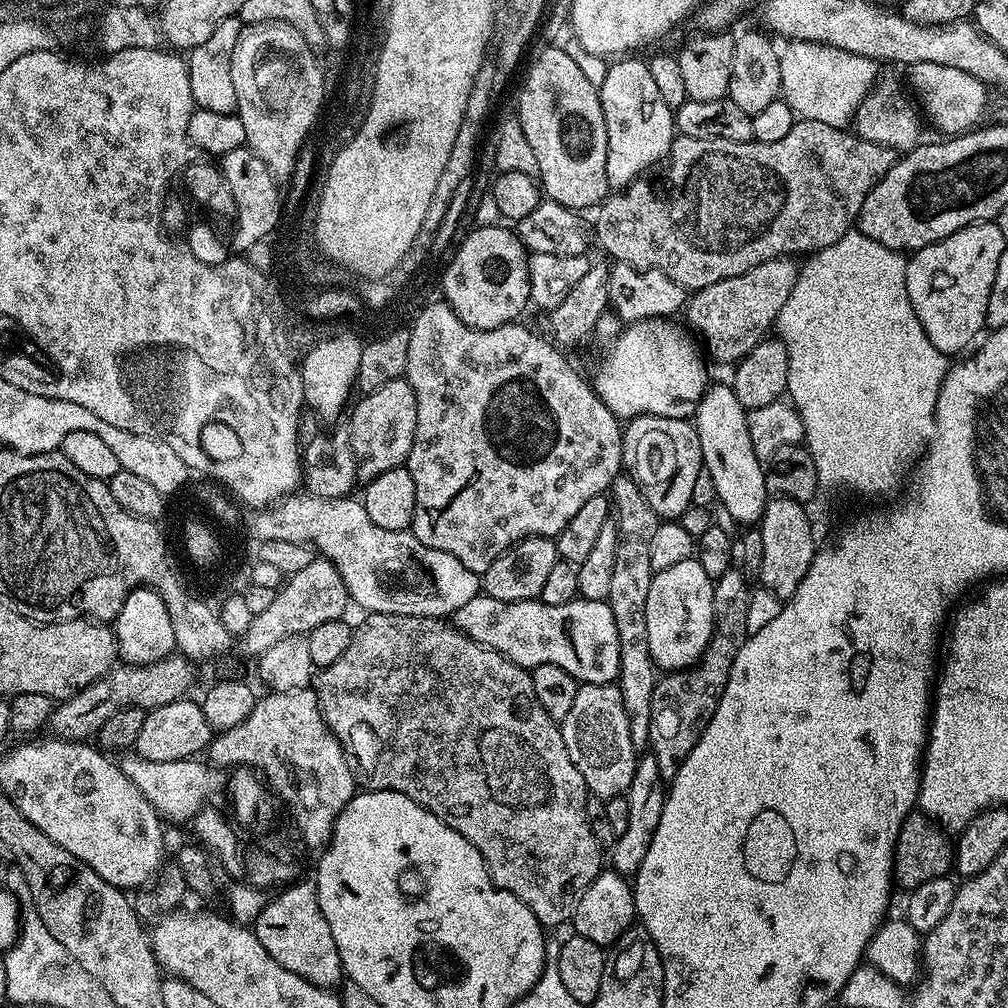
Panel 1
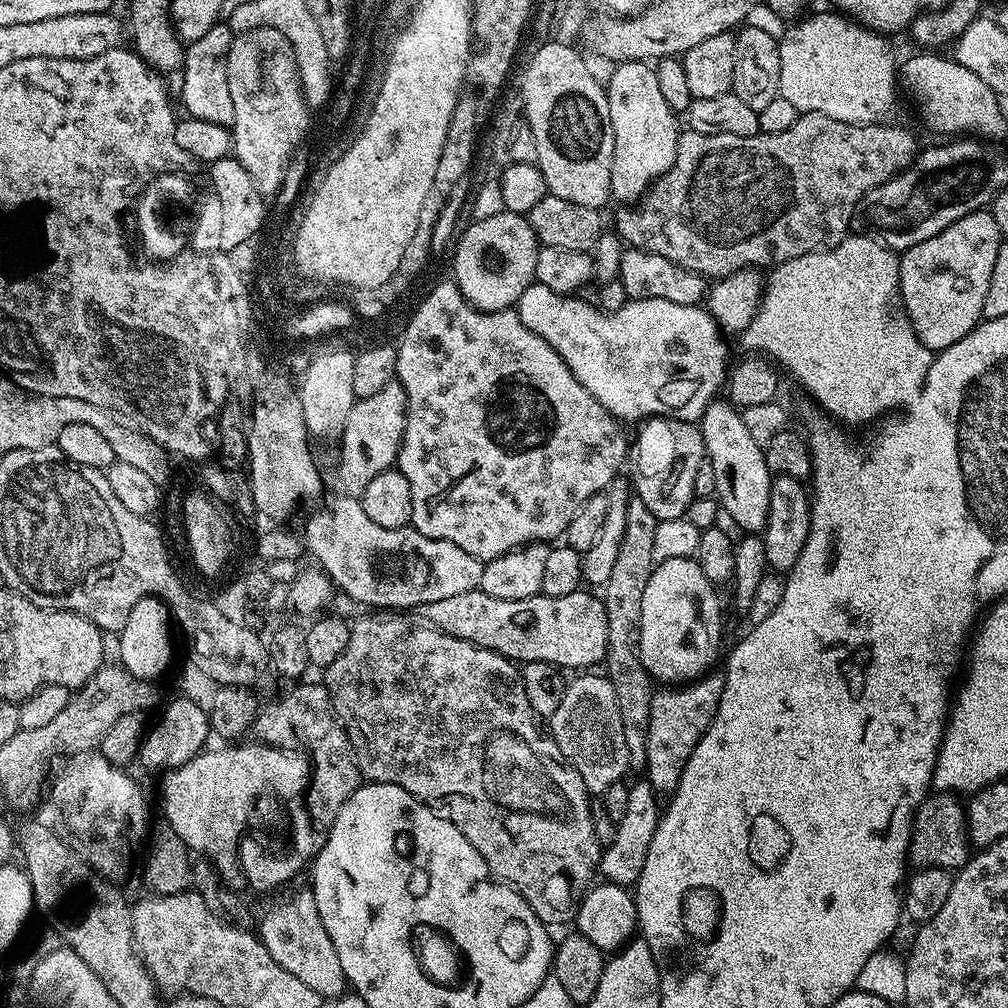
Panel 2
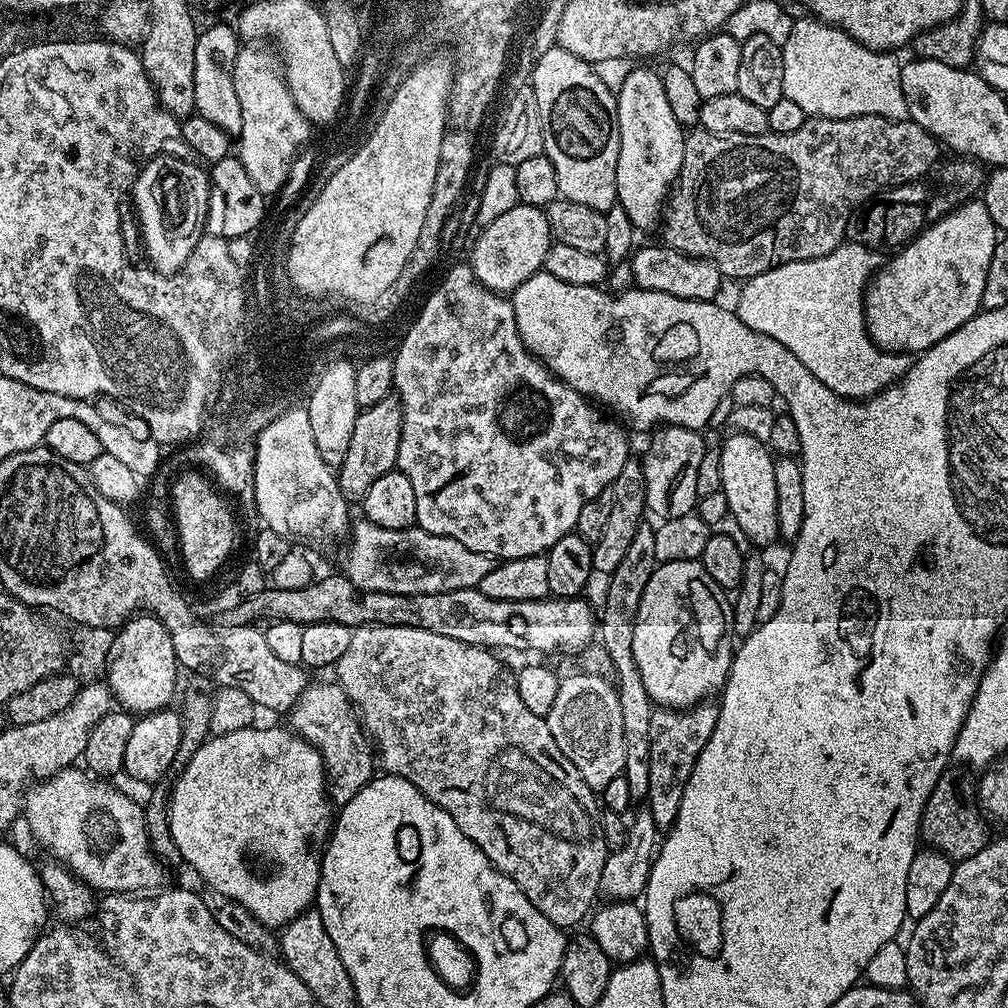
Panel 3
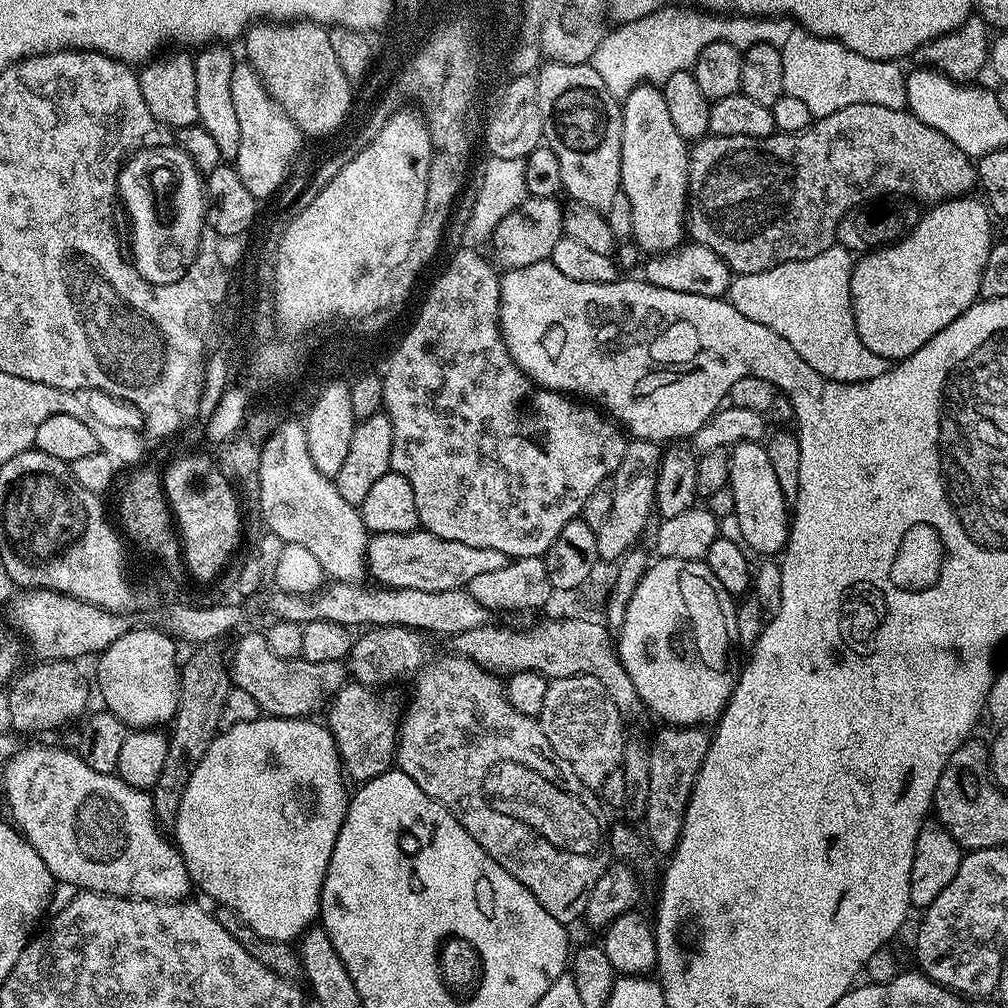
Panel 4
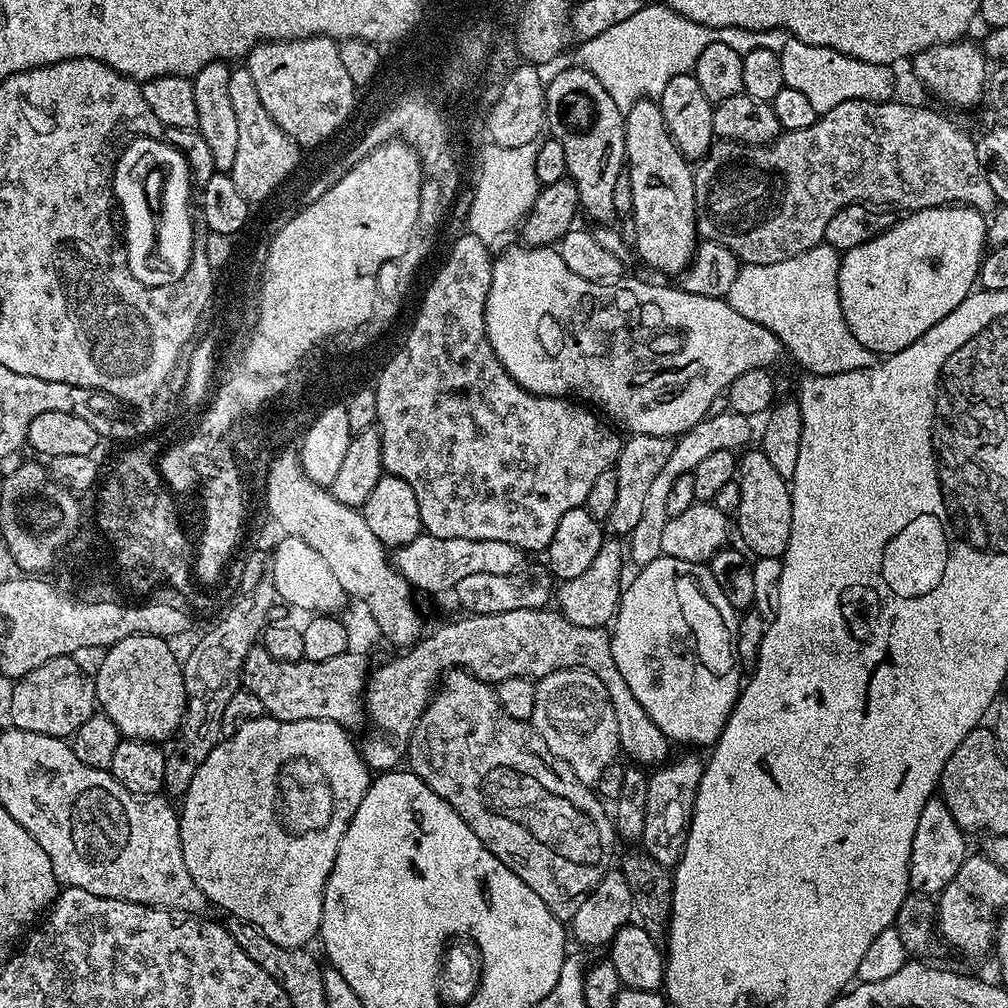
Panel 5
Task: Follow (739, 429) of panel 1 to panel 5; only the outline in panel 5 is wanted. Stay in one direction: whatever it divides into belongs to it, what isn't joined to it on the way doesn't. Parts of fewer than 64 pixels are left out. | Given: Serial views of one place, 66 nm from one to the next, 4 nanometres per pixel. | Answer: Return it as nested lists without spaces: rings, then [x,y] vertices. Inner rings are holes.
[[[748,450],[738,460],[738,483],[740,501],[734,514],[734,524],[740,527],[740,536],[745,544],[743,547],[756,558],[783,557],[792,533],[792,490],[789,481],[774,470],[774,465],[764,452]]]

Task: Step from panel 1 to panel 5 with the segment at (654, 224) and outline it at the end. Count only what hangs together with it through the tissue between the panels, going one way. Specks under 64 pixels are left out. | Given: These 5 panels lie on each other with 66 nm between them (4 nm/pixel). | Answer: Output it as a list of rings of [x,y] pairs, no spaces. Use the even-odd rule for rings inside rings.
[[[852,100],[834,106],[829,112],[823,113],[814,122],[814,126],[806,126],[806,130],[793,132],[781,131],[771,144],[739,144],[733,140],[717,139],[704,159],[695,165],[692,181],[694,182],[694,198],[696,199],[696,231],[700,240],[718,242],[726,246],[745,264],[773,264],[786,258],[794,258],[814,246],[824,243],[826,222],[851,204],[869,206],[887,206],[889,209],[904,208],[905,213],[941,208],[947,204],[965,204],[968,208],[988,210],[997,203],[994,190],[990,190],[990,182],[986,182],[986,174],[978,162],[976,140],[968,137],[952,121],[932,108],[919,108],[916,104],[894,104],[895,102],[876,103],[870,100]]]

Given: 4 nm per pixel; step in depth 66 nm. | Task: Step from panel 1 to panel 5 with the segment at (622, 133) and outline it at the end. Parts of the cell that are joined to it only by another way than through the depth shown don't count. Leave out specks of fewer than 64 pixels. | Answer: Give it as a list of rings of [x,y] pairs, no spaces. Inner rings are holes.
[[[649,98],[647,100],[640,100],[634,107],[627,109],[624,137],[626,138],[626,150],[624,151],[626,157],[626,170],[630,174],[630,190],[634,194],[632,215],[630,217],[632,228],[636,231],[634,252],[636,248],[637,254],[640,255],[650,267],[657,268],[660,272],[676,272],[675,274],[683,273],[684,269],[692,263],[692,255],[696,253],[696,245],[698,243],[698,233],[696,231],[696,199],[694,198],[694,182],[692,181],[694,175],[693,165],[684,157],[684,155],[682,155],[682,153],[680,153],[678,146],[674,142],[674,138],[670,138],[670,134],[666,130],[666,122],[662,118],[662,110],[655,99]]]

